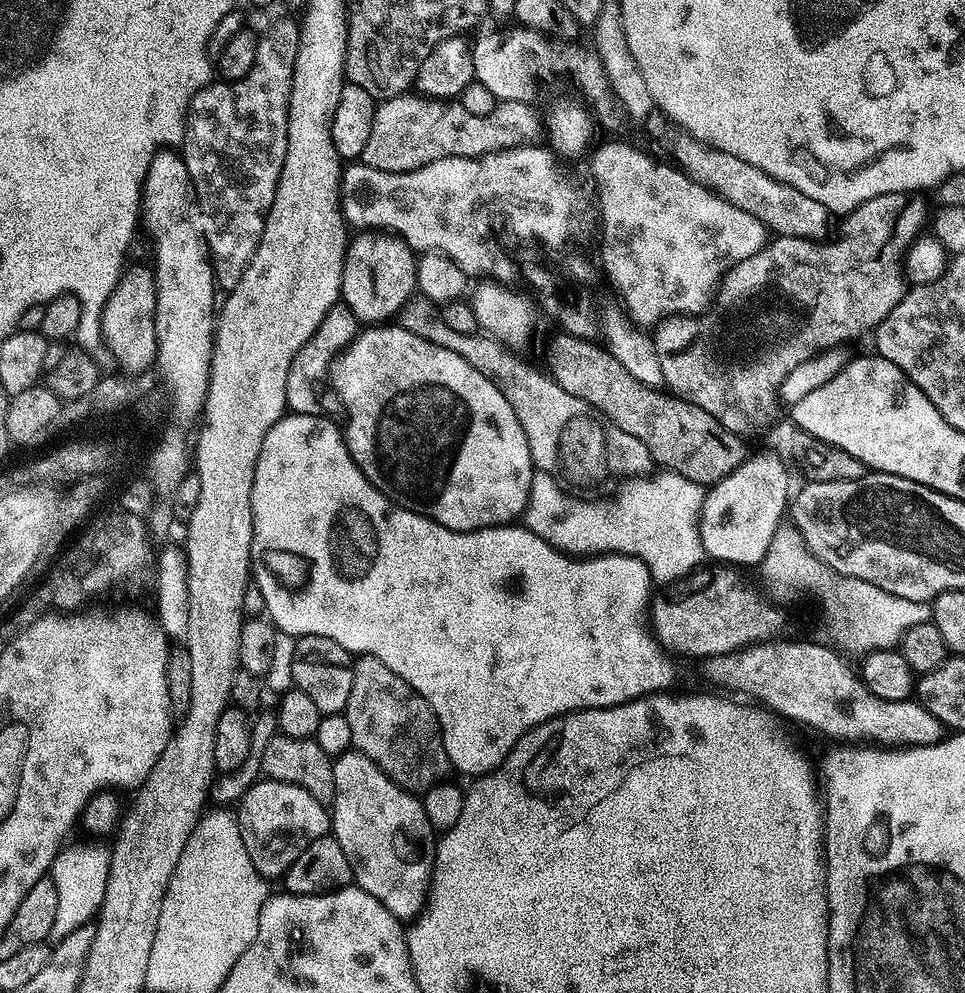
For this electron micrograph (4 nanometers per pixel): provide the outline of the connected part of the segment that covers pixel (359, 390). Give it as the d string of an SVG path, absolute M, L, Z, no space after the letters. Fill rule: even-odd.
M384 322L379 326L368 326L362 334L357 334L347 345L346 350L341 351L332 361L330 367L330 381L344 412L348 415L348 421L342 424L344 444L348 447L348 453L352 461L362 470L362 474L368 481L381 492L387 500L392 501L398 508L405 508L416 512L420 516L428 516L455 532L476 532L479 528L495 528L508 526L515 518L523 517L528 504L528 494L532 485L534 465L530 446L526 442L526 434L510 406L503 398L502 390L492 380L485 380L484 376L466 358L454 354L454 350L438 346L426 338L418 338L418 334L410 334L410 330L400 327L396 322Z

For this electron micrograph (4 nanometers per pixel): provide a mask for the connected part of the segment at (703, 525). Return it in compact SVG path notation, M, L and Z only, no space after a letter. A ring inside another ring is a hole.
M770 452L751 455L705 493L700 511L700 540L705 555L732 566L759 565L779 531L789 498L785 464Z

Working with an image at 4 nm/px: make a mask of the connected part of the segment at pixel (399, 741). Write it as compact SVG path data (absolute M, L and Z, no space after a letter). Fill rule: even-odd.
M363 654L355 657L352 665L350 698L342 715L350 724L352 748L370 758L370 762L379 766L396 785L406 789L407 792L423 794L441 783L447 777L444 775L450 772L446 746L444 739L440 737L440 723L436 721L436 715L428 700L422 698L422 694L415 692L398 674L394 674L394 670L390 670L390 666L386 666L378 658Z

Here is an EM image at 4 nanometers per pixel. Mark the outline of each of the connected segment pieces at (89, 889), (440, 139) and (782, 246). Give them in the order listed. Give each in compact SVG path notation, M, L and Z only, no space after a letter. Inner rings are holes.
M70 844L61 847L50 869L50 879L58 894L58 908L54 914L51 935L51 939L56 942L64 936L69 936L76 928L89 923L97 915L108 877L107 867L102 866L102 857L106 852L105 845L103 848L100 844Z
M403 94L381 99L376 105L374 127L370 129L370 139L366 150L359 159L366 166L383 172L416 172L430 162L438 162L451 156L484 156L487 152L501 152L507 148L522 148L533 143L540 132L540 124L532 110L533 105L523 100L502 100L494 111L479 116L470 114L459 102L451 99L431 99L423 94Z
M891 192L870 198L870 202L862 202L862 206L843 217L840 238L830 244L793 236L776 236L773 244L771 241L766 256L772 259L770 267L778 274L780 284L784 284L784 288L812 288L816 316L812 316L812 328L808 328L808 336L812 336L812 340L808 340L808 348L822 352L826 348L847 345L847 340L863 332L871 333L876 325L883 322L886 314L898 306L906 291L904 259L914 241L925 231L924 223L930 220L924 198L923 195L906 192Z

